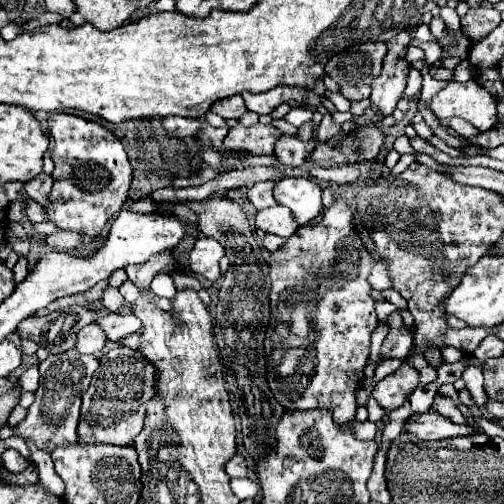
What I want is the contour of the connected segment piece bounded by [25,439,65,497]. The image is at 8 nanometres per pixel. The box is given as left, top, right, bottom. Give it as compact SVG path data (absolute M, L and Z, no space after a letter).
M25 440L26 445L31 451L31 460L37 464L38 480L50 493L61 497L65 491L65 484L62 479L57 475L54 469L51 455L41 451L35 447L32 441Z

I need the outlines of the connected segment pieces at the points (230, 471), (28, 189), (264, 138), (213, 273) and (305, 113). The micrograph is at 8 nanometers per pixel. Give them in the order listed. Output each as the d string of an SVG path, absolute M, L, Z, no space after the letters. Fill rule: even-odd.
M235 453L235 455L231 457L231 461L225 465L225 469L227 469L227 475L229 475L229 477L247 477L245 459L243 459L243 455L239 455L239 453Z
M39 175L35 179L31 179L27 185L25 185L25 195L31 197L33 201L37 201L41 207L43 205L49 205L49 199L47 195L51 193L51 177L49 175Z
M237 125L231 127L223 145L229 151L243 151L251 155L271 155L275 149L275 143L283 137L283 133L273 125Z
M199 237L191 255L189 265L195 275L205 277L209 283L217 283L223 277L223 271L219 267L219 259L225 255L225 249L209 237Z
M291 108L284 116L284 120L299 128L305 122L308 122L313 117L313 111L309 109Z

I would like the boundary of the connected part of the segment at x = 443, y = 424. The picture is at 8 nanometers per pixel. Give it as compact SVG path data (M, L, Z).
M429 411L429 413L423 413L423 415L411 415L407 431L421 437L421 439L431 441L431 439L473 435L473 433L477 433L477 425L457 425L451 419Z

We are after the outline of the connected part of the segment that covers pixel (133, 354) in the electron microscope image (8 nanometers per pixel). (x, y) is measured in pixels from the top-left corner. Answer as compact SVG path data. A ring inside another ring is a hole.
M117 347L99 359L99 369L93 373L91 385L83 395L79 437L85 443L111 443L111 445L131 445L143 429L145 407L155 395L157 371L141 351Z

